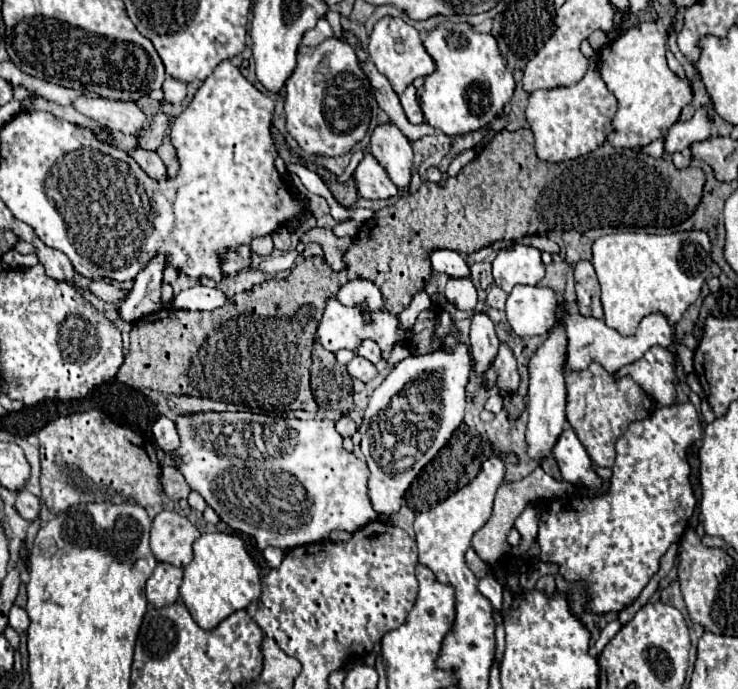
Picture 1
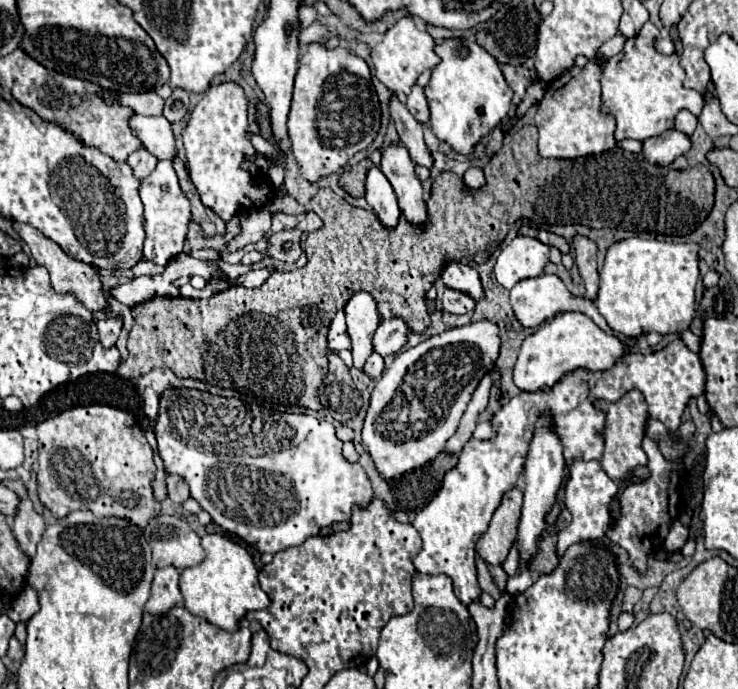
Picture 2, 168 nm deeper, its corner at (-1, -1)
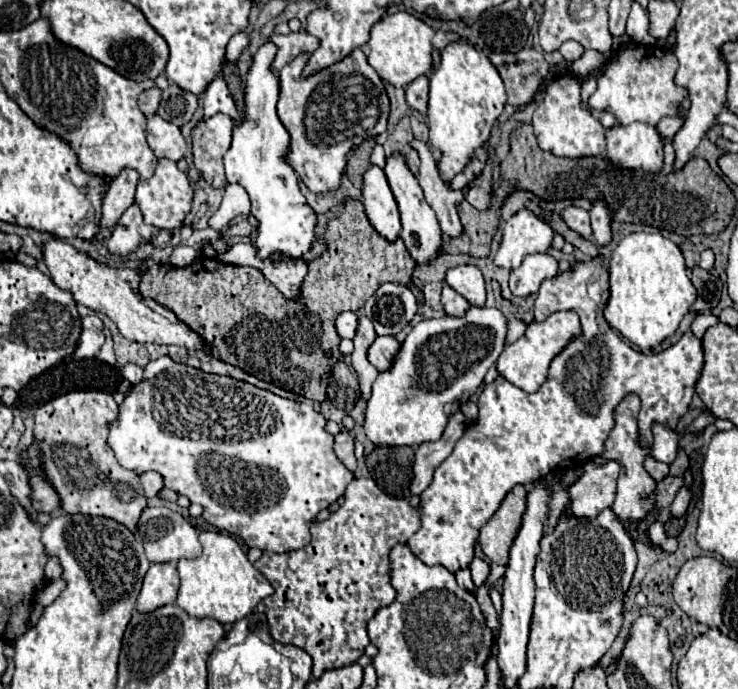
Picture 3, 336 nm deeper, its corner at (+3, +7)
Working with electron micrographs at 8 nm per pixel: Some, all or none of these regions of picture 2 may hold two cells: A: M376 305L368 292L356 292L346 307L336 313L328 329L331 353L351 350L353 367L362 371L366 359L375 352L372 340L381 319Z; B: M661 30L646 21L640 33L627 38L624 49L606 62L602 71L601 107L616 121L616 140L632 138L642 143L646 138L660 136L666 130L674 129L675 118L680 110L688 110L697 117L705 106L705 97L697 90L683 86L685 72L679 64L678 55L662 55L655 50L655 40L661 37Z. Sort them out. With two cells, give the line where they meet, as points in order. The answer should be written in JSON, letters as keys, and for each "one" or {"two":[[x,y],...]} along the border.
{"A":{"two":[[343,310],[346,330],[351,349]]},"B":"one"}

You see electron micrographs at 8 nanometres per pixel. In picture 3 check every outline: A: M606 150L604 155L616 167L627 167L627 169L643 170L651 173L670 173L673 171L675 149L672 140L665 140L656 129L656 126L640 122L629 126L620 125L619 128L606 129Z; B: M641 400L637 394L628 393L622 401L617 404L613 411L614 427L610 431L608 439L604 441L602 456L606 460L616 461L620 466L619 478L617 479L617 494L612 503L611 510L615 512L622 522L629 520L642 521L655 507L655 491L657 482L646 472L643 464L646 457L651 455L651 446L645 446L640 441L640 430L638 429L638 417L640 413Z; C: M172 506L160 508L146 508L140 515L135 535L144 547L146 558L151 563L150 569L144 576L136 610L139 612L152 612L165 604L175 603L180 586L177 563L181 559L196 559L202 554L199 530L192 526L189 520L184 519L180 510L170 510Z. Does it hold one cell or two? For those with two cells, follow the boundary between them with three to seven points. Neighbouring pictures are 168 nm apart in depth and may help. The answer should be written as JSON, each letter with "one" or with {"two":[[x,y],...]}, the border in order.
{"A":{"two":[[666,140],[663,146],[662,170]]},"B":"one","C":{"two":[[151,563],[169,561],[176,565]]}}

